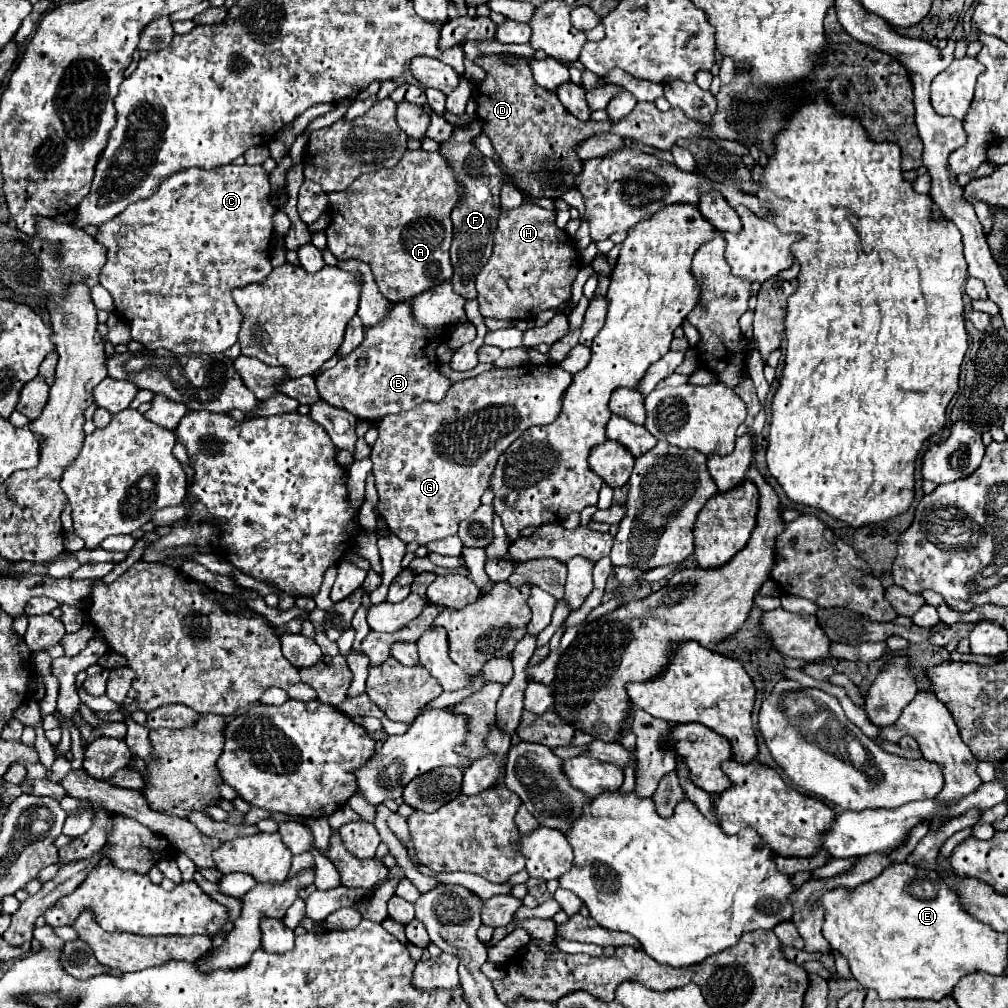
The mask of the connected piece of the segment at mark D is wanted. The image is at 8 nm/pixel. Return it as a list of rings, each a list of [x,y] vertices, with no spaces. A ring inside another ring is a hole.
[[[480,55],[476,65],[486,71],[486,79],[472,89],[472,99],[478,105],[476,115],[484,133],[492,141],[506,177],[516,189],[532,197],[558,199],[562,193],[574,189],[576,173],[582,169],[582,159],[576,157],[576,145],[580,145],[584,137],[594,137],[596,133],[616,133],[618,121],[606,119],[596,123],[572,117],[558,101],[556,93],[536,85],[532,69],[524,57],[514,63],[504,63],[498,55]]]

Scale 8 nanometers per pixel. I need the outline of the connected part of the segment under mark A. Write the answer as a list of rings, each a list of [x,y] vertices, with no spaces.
[[[406,151],[392,169],[358,177],[348,189],[330,193],[332,221],[324,229],[336,259],[360,259],[370,265],[380,293],[400,303],[450,279],[452,205],[458,201],[454,171],[438,151]]]

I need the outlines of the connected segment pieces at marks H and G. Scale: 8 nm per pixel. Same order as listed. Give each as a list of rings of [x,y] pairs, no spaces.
[[[534,203],[502,213],[497,221],[494,251],[476,275],[480,313],[490,319],[534,321],[540,311],[570,301],[570,287],[580,269],[572,237],[556,227],[556,213]]]
[[[526,363],[512,369],[496,367],[478,377],[454,383],[440,403],[422,403],[410,411],[384,417],[376,425],[378,441],[372,447],[372,473],[380,497],[378,511],[386,519],[390,531],[404,543],[418,541],[420,545],[456,535],[460,521],[468,519],[480,507],[480,497],[490,487],[498,457],[526,429],[556,421],[562,393],[570,383],[572,375],[556,365]]]

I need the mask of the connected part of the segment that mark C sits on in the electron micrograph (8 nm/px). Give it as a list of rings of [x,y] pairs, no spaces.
[[[224,165],[224,167],[216,167],[216,169],[186,169],[180,171],[172,177],[168,177],[166,181],[162,181],[160,189],[148,197],[146,201],[136,201],[132,205],[128,205],[128,209],[124,213],[120,213],[120,217],[114,217],[112,221],[100,225],[96,241],[102,243],[108,249],[108,261],[102,267],[100,273],[100,285],[104,285],[108,289],[108,293],[114,299],[114,307],[118,311],[120,317],[126,319],[126,323],[130,325],[130,333],[132,339],[142,343],[146,349],[154,351],[158,347],[164,347],[172,353],[224,353],[228,347],[232,347],[238,341],[238,329],[240,329],[240,321],[242,315],[236,307],[236,303],[232,301],[232,289],[234,287],[244,287],[248,283],[258,283],[264,281],[264,277],[272,271],[270,265],[270,241],[272,241],[272,233],[274,233],[274,223],[272,223],[272,215],[276,213],[276,207],[270,205],[270,197],[272,197],[272,189],[270,189],[270,181],[268,181],[268,173],[264,171],[262,165]]]

